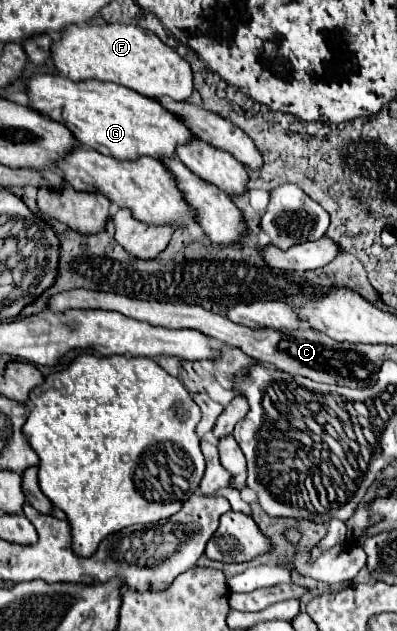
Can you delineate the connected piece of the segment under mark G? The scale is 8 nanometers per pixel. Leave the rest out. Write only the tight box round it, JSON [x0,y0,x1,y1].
[27,74,195,160]

